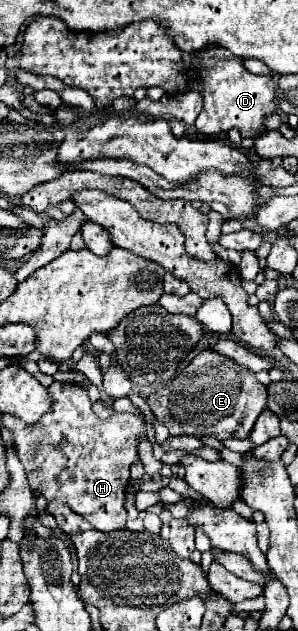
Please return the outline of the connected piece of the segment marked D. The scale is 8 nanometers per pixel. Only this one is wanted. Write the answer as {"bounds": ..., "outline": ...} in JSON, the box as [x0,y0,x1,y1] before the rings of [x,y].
{"bounds":[20,17,276,137],"outline":[[[36,17],[24,31],[22,47],[20,47],[20,67],[36,73],[36,75],[52,75],[60,79],[68,87],[80,87],[88,91],[98,109],[104,109],[118,97],[132,97],[136,89],[150,89],[160,87],[168,95],[178,95],[184,91],[198,91],[204,97],[202,115],[198,115],[194,127],[202,135],[220,135],[236,127],[242,137],[258,137],[266,127],[264,121],[268,115],[276,113],[276,85],[272,77],[266,75],[254,75],[244,67],[244,61],[238,57],[232,57],[225,48],[210,46],[202,53],[184,53],[180,51],[174,41],[160,29],[160,25],[154,25],[154,21],[134,23],[126,29],[120,29],[116,33],[76,33],[66,27],[66,23],[58,17]]]}

